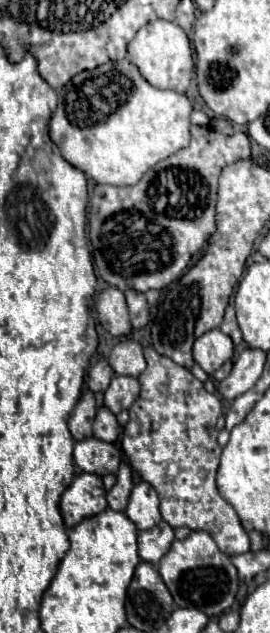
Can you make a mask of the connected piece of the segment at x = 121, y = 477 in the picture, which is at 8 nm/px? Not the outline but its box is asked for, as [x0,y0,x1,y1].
[106,463,132,511]

